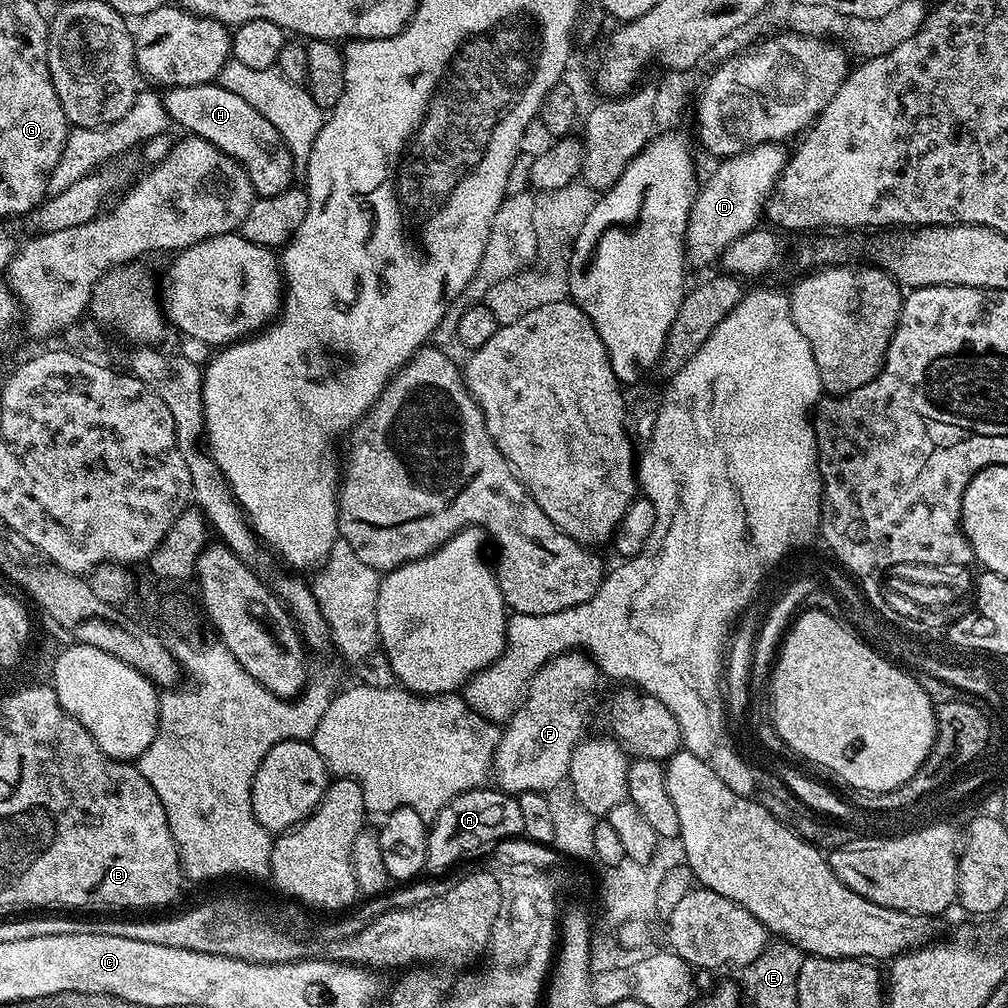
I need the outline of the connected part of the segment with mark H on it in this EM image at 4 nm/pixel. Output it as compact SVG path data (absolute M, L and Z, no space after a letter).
M218 82L169 88L162 99L173 125L181 124L185 133L209 140L244 167L257 197L282 194L293 187L292 155L282 134L278 134L278 130L250 106L250 102L238 98L238 94L226 90Z

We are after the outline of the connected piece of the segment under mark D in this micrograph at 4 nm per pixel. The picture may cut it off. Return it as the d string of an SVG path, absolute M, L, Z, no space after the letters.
M778 142L764 143L747 148L737 156L721 159L717 163L720 165L709 174L708 181L699 185L684 239L686 260L691 267L692 264L696 268L715 265L728 246L761 223L768 200L789 157L783 148Z

